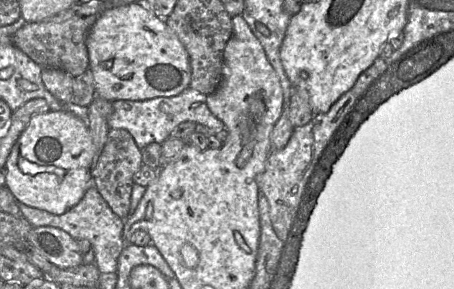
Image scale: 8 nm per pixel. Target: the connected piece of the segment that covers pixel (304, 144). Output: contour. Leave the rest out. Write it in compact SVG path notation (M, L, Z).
M378 57L358 77L353 87L344 93L327 112L315 114L306 125L294 128L286 146L280 150L270 152L263 170L257 175L257 186L269 202L271 223L275 233L282 239L282 247L299 204L304 185L319 154L359 95L386 68L385 60Z

